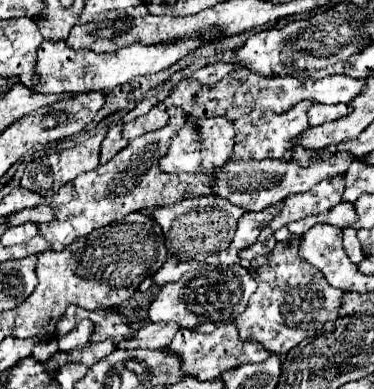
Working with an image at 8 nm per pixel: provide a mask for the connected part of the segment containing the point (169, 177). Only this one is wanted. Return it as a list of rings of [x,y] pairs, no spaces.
[[[176,105],[166,107],[166,113],[170,117],[166,127],[130,141],[128,147],[124,147],[106,165],[98,165],[94,171],[86,171],[78,175],[48,199],[48,205],[56,211],[56,221],[38,225],[38,229],[40,235],[44,235],[46,241],[52,245],[52,251],[62,251],[76,239],[90,235],[98,227],[116,223],[132,211],[142,211],[146,207],[164,207],[190,197],[214,195],[214,179],[208,175],[167,174],[156,169],[160,157],[164,157],[166,151],[170,149],[172,135],[176,135],[178,129],[182,129],[182,125],[186,125],[188,119],[186,113]]]

